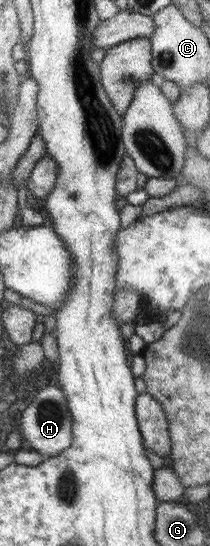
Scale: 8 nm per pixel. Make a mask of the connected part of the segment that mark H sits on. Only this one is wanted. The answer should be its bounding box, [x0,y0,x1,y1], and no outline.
[21,385,72,458]

